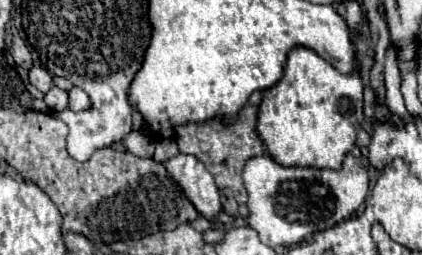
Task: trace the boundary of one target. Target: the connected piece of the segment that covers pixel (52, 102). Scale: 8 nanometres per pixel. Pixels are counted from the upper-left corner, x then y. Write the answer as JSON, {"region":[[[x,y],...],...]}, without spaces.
{"region":[[[52,87],[46,95],[44,95],[44,103],[56,113],[56,111],[62,111],[62,109],[66,109],[66,105],[68,105],[68,93],[66,91],[62,91],[62,89],[58,89],[58,87]]]}

